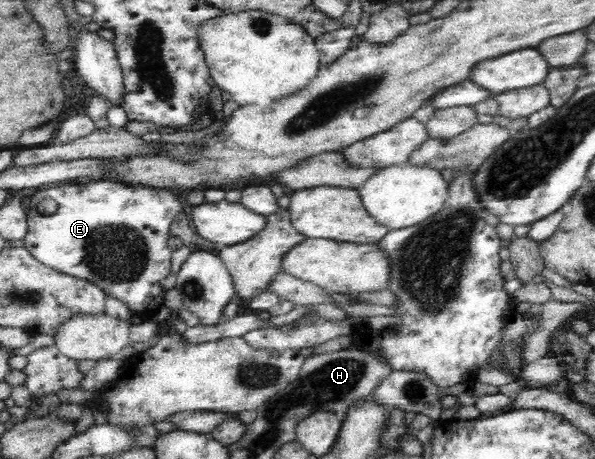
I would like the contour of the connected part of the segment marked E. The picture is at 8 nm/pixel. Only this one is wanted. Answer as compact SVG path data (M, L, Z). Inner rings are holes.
M91 181L40 188L28 198L28 202L29 228L24 246L37 260L59 272L85 278L102 286L108 294L128 304L133 313L141 314L144 321L159 317L165 292L159 282L171 274L173 264L173 250L167 246L169 226L183 211L183 202L177 193L145 187L133 188L109 181Z

